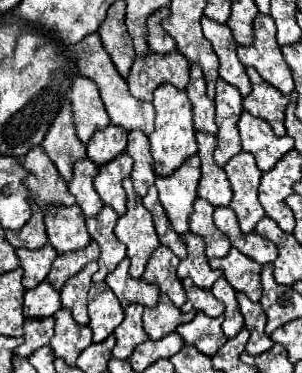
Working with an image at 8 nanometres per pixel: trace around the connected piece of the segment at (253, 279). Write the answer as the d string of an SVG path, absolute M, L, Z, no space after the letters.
M230 248L228 256L210 260L210 266L222 270L228 284L236 292L244 292L252 302L260 302L260 296L262 296L260 270L262 270L262 266L258 262L244 256L236 248Z

